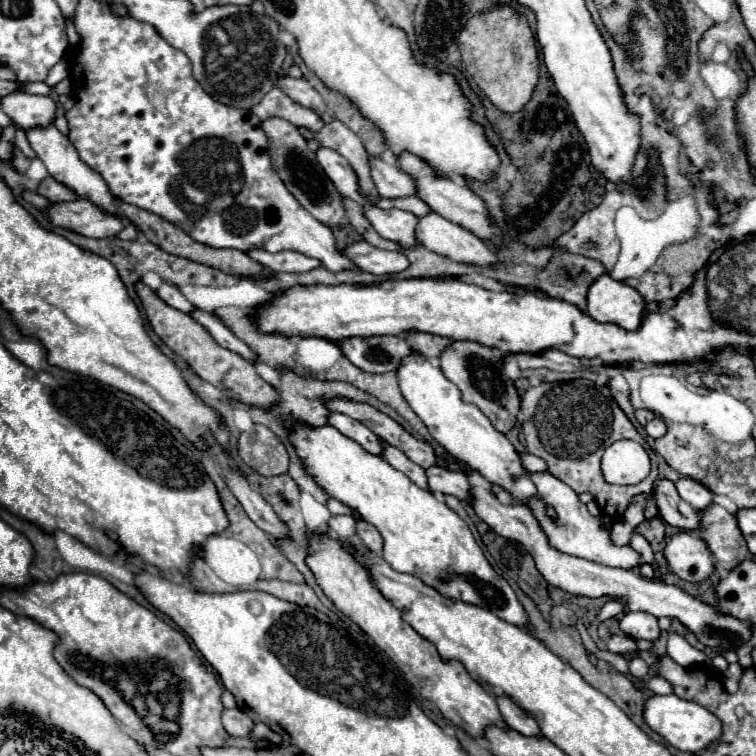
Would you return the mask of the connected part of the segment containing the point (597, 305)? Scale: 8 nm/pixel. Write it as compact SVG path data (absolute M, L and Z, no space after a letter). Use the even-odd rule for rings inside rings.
M602 274L598 276L590 288L588 288L588 314L598 320L598 322L612 322L612 324L618 324L626 330L636 330L642 322L642 314L644 314L644 298L638 294L638 290L634 290L632 286L628 286L626 282L618 282L618 280L612 280L608 274Z

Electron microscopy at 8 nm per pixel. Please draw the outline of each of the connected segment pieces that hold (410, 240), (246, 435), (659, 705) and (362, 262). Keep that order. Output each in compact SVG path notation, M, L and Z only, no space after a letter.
M364 206L364 216L374 226L374 230L388 240L398 242L404 248L410 248L416 244L414 228L416 228L416 216L404 210L380 210L376 206Z
M262 424L242 432L238 438L238 454L244 464L254 468L260 476L280 476L288 472L286 446Z
M654 694L654 696L646 698L646 702L644 702L644 722L656 734L660 734L670 746L674 746L682 752L692 752L692 754L700 752L710 742L718 740L720 732L722 732L720 720L716 720L716 716L712 716L704 706L690 702L690 700L682 700L676 694L668 694L668 696Z
M360 240L354 244L348 244L342 254L352 260L360 270L370 274L394 274L408 268L408 260L400 252L386 252L370 246L368 242Z

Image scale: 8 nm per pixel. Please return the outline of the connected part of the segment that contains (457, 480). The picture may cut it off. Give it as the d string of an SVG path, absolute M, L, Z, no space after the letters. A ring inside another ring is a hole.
M430 466L426 468L428 476L428 488L432 494L452 494L460 500L468 500L468 478L462 472L448 472L442 466Z

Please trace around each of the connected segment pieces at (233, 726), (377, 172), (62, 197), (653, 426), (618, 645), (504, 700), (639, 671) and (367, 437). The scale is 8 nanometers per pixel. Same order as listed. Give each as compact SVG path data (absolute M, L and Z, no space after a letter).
M234 708L234 710L224 710L222 724L230 736L248 736L252 720L246 712Z
M370 156L368 158L370 176L380 196L384 198L398 198L398 196L410 196L414 192L414 180L400 172L400 168L394 162L384 160L382 156Z
M48 176L48 178L44 178L40 182L38 194L42 194L48 202L70 202L70 200L78 198L70 188L66 188L64 184L56 182L52 176Z
M662 418L650 420L650 422L646 424L646 434L648 434L650 438L662 438L662 436L666 434L666 424L664 424L664 420L662 420Z
M612 634L612 636L608 638L606 646L608 646L610 652L618 652L618 654L636 650L636 642L634 642L630 636L620 636L620 634Z
M496 696L496 704L500 708L504 722L510 728L514 728L516 732L520 732L524 736L540 736L540 728L536 724L536 720L522 708L518 708L508 696Z
M634 658L630 660L630 674L634 678L644 678L648 674L648 664L642 658Z
M330 412L328 416L328 424L338 428L344 436L352 438L354 442L358 442L360 446L364 446L368 452L372 454L378 454L380 456L380 440L376 434L372 434L364 424L360 424L358 420L346 416L346 414L340 414L340 412Z

